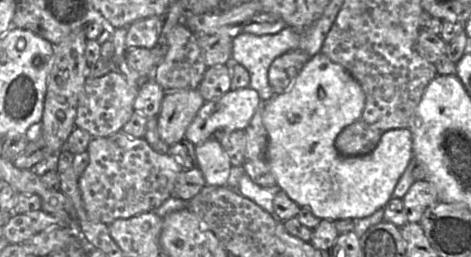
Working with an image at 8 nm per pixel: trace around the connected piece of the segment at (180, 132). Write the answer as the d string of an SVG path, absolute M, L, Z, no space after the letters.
M198 88L166 92L157 115L160 140L171 146L184 139L188 126L204 103Z

